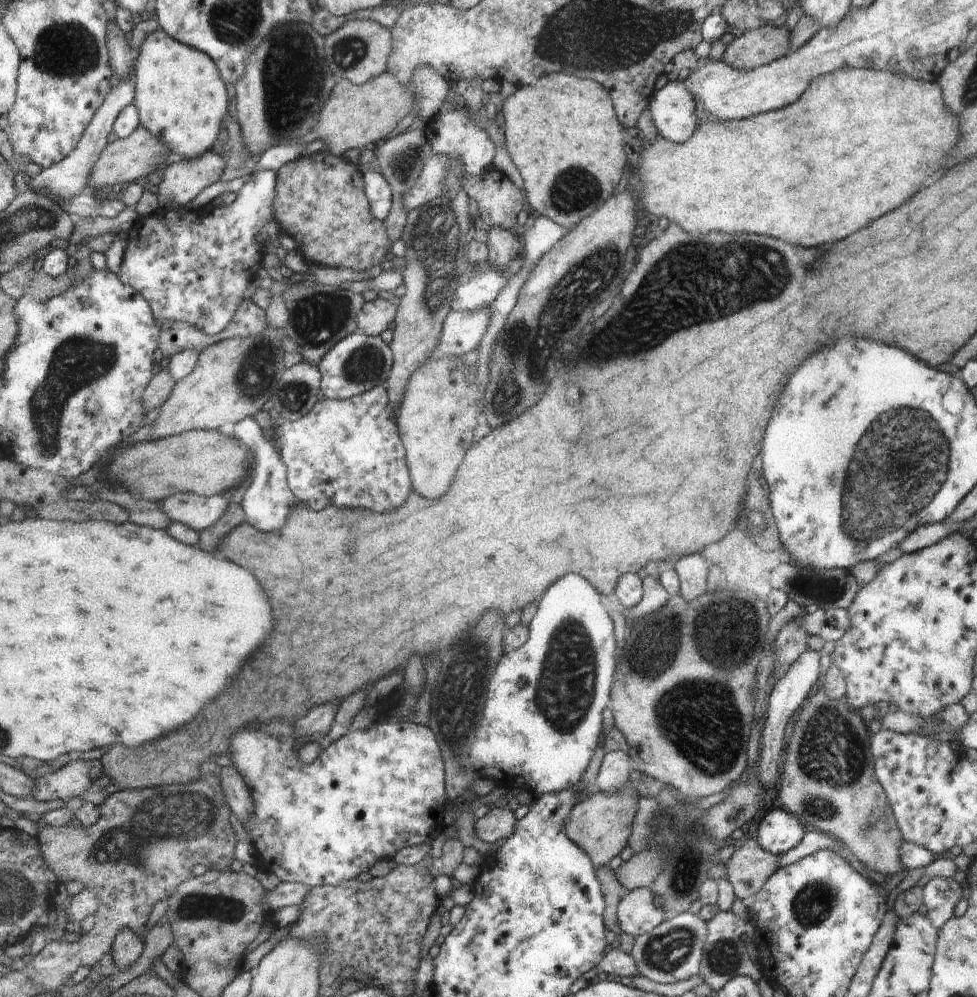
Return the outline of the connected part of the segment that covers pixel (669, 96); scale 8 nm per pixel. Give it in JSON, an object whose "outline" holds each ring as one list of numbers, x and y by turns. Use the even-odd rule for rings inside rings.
{"outline":[[671,78,671,80,655,94,655,97,652,98,651,105,648,107,651,110,651,117,660,136,675,143,686,142,693,135,695,128,699,124,697,116,694,113,695,104,695,98,684,86,684,83]]}

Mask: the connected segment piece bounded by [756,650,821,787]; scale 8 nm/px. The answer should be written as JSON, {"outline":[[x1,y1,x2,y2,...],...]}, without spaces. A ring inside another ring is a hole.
{"outline":[[814,650,804,654,799,662,795,663,791,667,791,670,773,685,767,704,767,714,762,724,759,750,760,760,756,766,759,772,760,782,764,787,774,787,778,782,786,746,784,732,786,732,788,720,790,720,790,716,800,710,804,702,806,702,810,694,814,691,814,688,820,684,818,680,820,678,820,657,819,652]]}

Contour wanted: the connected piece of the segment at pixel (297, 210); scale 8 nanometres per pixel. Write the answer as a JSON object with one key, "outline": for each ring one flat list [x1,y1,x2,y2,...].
{"outline":[[322,149,285,163,278,171,277,189,273,219,281,232,294,239,295,250,304,257,306,263,323,267,344,267,360,272,376,268,376,264,390,251,391,241,386,235,386,225,371,213,362,184,362,172,356,164,346,162,343,155,335,155]]}

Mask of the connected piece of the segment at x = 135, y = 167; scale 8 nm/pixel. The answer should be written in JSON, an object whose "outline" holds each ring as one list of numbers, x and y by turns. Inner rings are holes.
{"outline":[[140,125,140,128,134,134,118,139,106,147,103,155,94,167,90,180,90,190,101,195,101,188,104,188,104,186,136,182,140,178,146,178,154,170,158,170,159,168,166,170,177,159,178,154,175,154,168,145,165,145,161,138,152,134,152,131,148,130,148,127]]}

